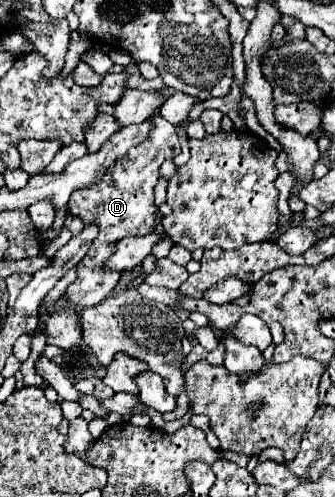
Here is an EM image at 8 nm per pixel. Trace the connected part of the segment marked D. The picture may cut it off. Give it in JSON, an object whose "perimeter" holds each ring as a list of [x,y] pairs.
{"perimeter":[[[153,116],[155,130],[149,134],[147,142],[131,148],[123,160],[115,164],[115,168],[107,170],[107,174],[87,190],[77,190],[71,196],[69,212],[83,220],[83,224],[97,224],[99,234],[93,240],[87,256],[77,265],[77,278],[71,283],[64,296],[66,302],[73,307],[89,307],[99,304],[105,296],[110,296],[122,273],[104,269],[107,258],[115,254],[117,242],[125,236],[143,236],[153,230],[155,220],[155,204],[153,204],[153,188],[159,180],[159,168],[167,158],[175,158],[181,152],[179,136],[175,126],[161,116]]]}

